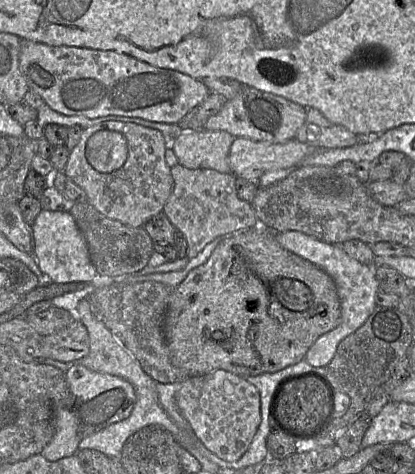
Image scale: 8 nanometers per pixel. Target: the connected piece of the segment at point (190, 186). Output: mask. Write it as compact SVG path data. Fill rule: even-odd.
M177 164L171 168L173 189L163 214L187 240L187 257L196 257L216 238L252 228L257 220L250 203L241 200L236 192L236 177L213 169L189 169Z

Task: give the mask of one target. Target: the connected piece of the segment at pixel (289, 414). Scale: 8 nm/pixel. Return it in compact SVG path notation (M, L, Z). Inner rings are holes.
M316 378L292 381L279 393L272 412L280 424L293 435L313 435L321 430L328 420L327 389Z

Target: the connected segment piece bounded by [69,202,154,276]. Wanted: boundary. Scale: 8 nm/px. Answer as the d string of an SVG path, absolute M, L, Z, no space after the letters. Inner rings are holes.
M88 202L74 203L70 214L81 231L98 276L121 276L142 270L153 254L154 241L143 227L126 226L100 213Z

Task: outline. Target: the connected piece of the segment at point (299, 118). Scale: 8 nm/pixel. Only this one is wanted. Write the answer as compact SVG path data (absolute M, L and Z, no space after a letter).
M242 86L238 94L226 101L222 109L208 118L205 131L225 131L235 138L246 138L256 142L282 144L295 138L305 123L307 109L283 97Z

